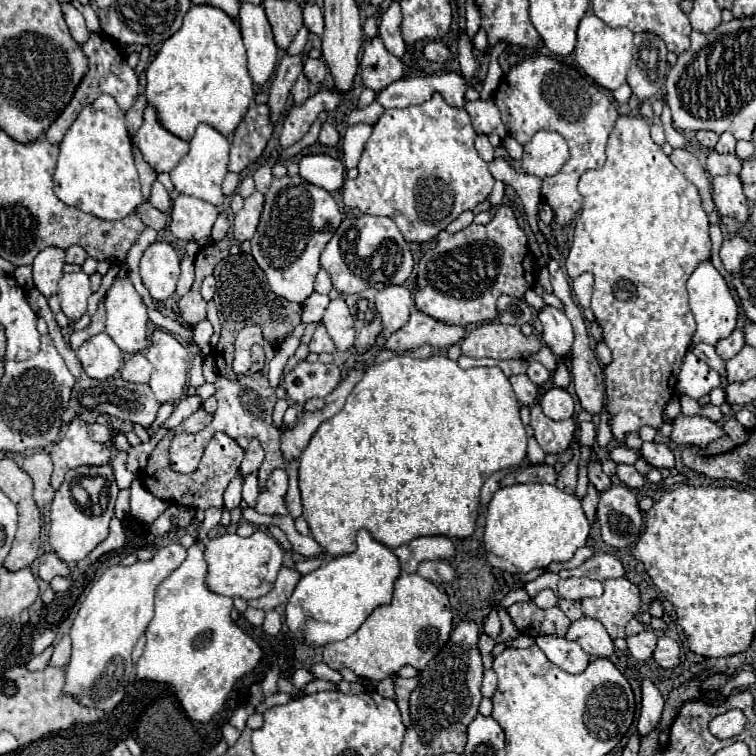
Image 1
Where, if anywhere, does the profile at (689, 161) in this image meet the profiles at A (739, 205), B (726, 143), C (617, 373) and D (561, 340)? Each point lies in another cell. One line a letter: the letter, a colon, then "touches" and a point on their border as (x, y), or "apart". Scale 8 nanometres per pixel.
A: touches (712, 198)
B: apart
C: touches (693, 184)
D: apart

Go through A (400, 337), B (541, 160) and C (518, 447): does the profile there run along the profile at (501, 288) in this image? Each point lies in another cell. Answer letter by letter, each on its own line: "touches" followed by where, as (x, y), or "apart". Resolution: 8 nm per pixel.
A: touches (439, 320)
B: apart
C: apart

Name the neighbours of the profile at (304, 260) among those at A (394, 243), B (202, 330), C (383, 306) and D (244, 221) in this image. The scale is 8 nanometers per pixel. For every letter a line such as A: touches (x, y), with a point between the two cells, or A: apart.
A: touches (329, 241)
B: apart
C: apart
D: touches (259, 217)

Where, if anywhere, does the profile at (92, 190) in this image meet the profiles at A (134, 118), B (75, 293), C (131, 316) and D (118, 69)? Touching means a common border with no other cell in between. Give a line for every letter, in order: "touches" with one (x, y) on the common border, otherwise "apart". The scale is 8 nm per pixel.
A: touches (126, 124)
B: apart
C: apart
D: touches (87, 105)

